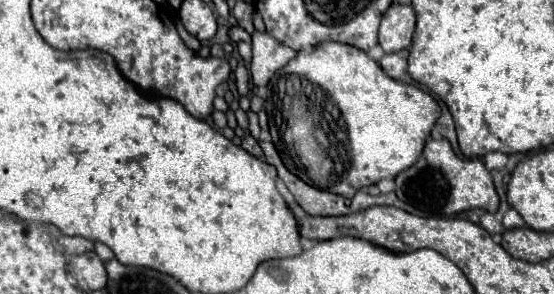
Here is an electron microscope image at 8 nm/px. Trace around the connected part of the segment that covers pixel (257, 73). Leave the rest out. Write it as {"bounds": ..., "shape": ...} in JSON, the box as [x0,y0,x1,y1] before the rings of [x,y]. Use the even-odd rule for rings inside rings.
{"bounds":[249,32,297,86],"shape":[[[253,32],[251,46],[253,46],[253,60],[249,72],[257,86],[265,86],[279,68],[283,68],[291,58],[297,56],[293,48],[281,44],[267,32]]]}

